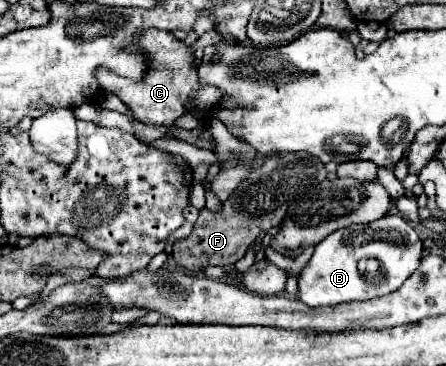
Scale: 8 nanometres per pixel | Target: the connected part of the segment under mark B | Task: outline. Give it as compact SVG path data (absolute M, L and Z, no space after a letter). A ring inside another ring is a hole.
M389 213L371 223L337 229L315 247L313 257L301 271L299 299L309 307L327 307L389 295L419 267L421 249L417 231L401 215Z

